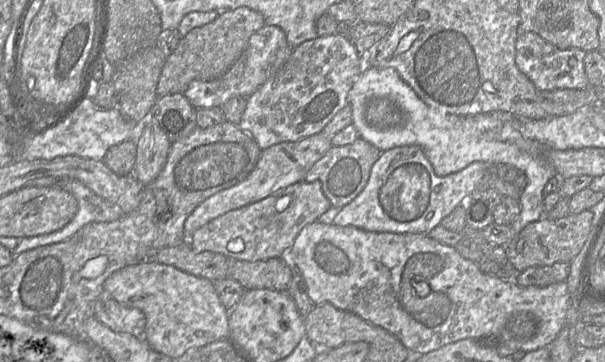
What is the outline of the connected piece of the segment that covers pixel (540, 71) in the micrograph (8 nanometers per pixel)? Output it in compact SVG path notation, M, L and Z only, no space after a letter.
M521 32L516 40L515 62L539 91L583 89L589 85L584 69L586 53L577 48L561 50L533 32Z

